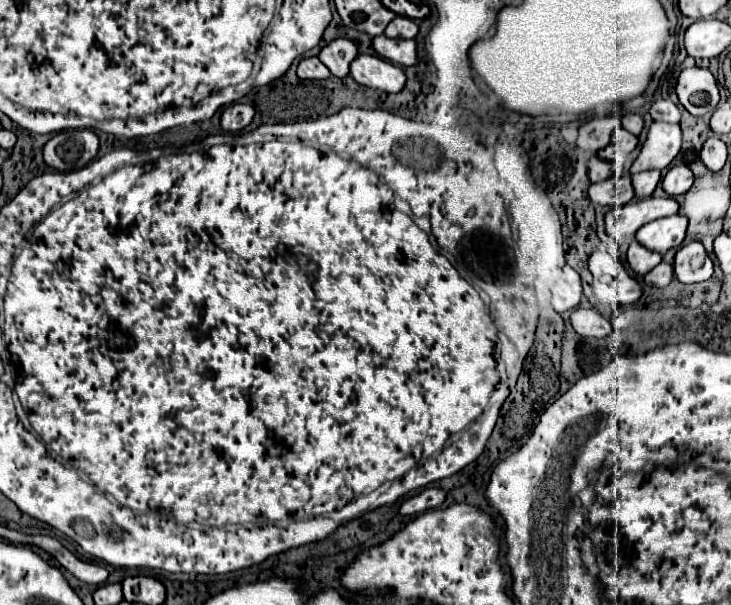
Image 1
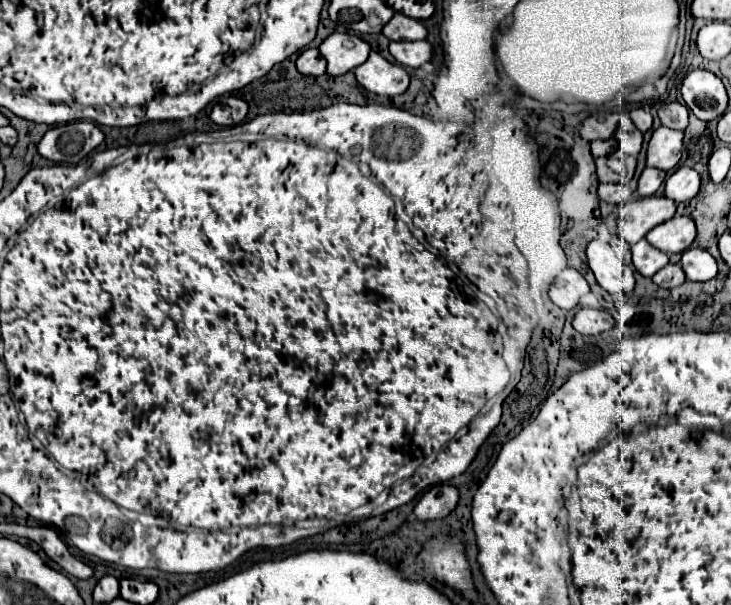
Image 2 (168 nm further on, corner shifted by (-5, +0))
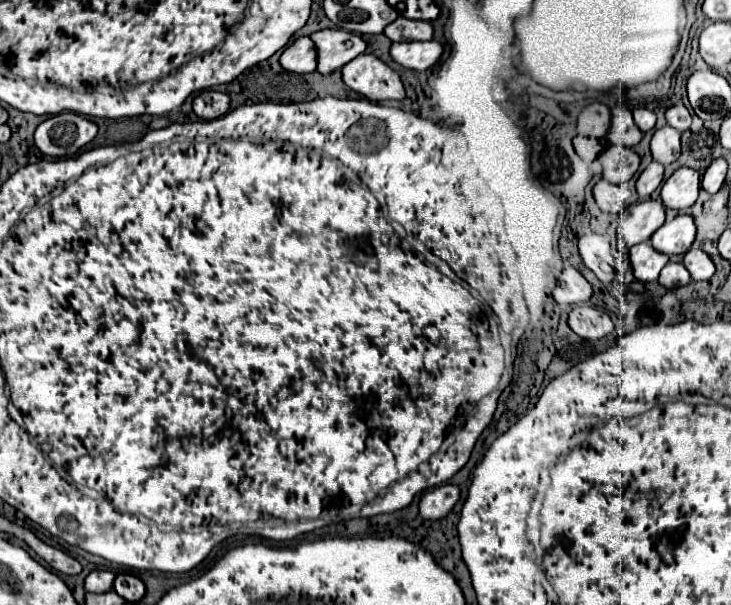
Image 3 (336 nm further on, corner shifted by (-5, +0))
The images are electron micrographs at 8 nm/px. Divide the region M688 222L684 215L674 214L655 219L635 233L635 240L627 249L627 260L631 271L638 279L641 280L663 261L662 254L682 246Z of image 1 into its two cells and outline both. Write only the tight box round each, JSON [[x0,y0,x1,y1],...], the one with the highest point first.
[[635,214,688,254],[627,240,663,280]]

